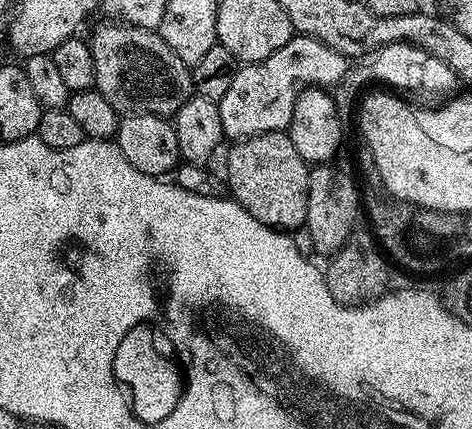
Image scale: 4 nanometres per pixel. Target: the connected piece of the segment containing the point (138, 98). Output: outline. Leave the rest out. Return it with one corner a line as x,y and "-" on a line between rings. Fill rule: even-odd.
130,24
115,25
119,26
99,26
89,37
94,89
124,115
174,116
195,94
191,66
183,62
156,31

